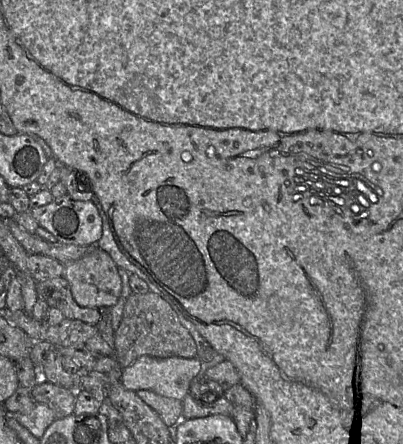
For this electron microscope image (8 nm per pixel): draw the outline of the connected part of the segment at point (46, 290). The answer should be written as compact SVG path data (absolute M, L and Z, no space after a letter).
M63 276L36 282L36 292L38 298L44 300L49 307L60 310L67 319L97 326L102 317L98 308L82 307L77 304L70 285Z

